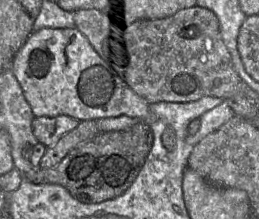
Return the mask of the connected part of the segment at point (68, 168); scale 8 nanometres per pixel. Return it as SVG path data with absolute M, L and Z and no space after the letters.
M144 122L123 130L100 132L72 148L55 166L34 167L24 174L24 179L35 184L61 185L82 203L110 200L123 194L135 181L146 162L153 140L151 127Z

